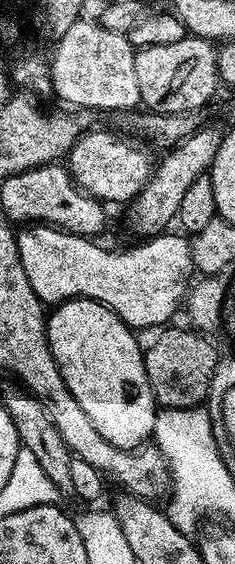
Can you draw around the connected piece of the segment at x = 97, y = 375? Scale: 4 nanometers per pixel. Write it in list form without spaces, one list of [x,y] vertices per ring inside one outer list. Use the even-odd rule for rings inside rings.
[[[67,300],[54,311],[47,335],[50,350],[73,396],[141,396],[141,363],[146,349],[137,341],[138,333],[108,306],[95,300]]]

